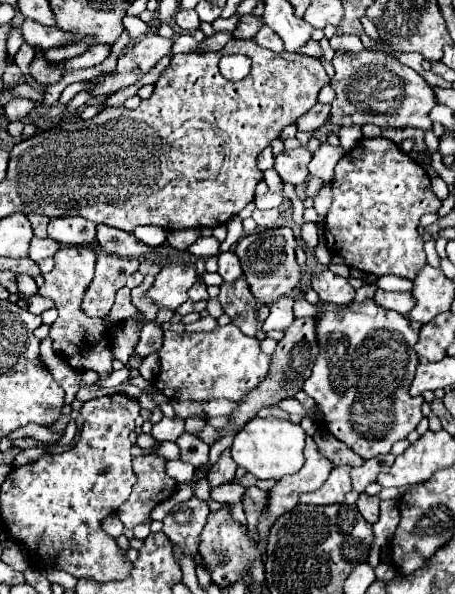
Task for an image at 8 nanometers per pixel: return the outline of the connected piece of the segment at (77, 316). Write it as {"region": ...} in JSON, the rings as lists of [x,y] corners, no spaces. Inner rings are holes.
{"region":[[[61,246],[59,254],[55,256],[55,268],[45,276],[45,284],[36,294],[43,298],[51,298],[55,302],[55,308],[59,312],[59,318],[51,324],[49,338],[53,340],[53,352],[73,370],[95,370],[99,376],[101,372],[111,370],[111,364],[115,360],[111,350],[111,332],[119,328],[119,322],[109,322],[107,318],[89,318],[81,310],[81,302],[85,296],[87,286],[93,280],[95,270],[95,250],[87,246]],[[89,352],[91,354],[83,354]]]}

